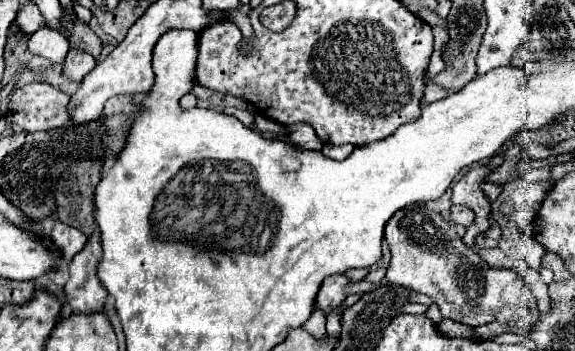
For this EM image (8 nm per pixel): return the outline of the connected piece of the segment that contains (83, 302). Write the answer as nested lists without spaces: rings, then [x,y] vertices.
[[[96,231],[94,237],[86,243],[86,247],[72,259],[68,271],[70,279],[64,287],[66,291],[66,305],[70,307],[70,313],[60,313],[62,319],[68,319],[76,313],[104,313],[106,305],[106,289],[102,287],[96,267],[100,263],[102,247],[100,247],[100,233]]]

